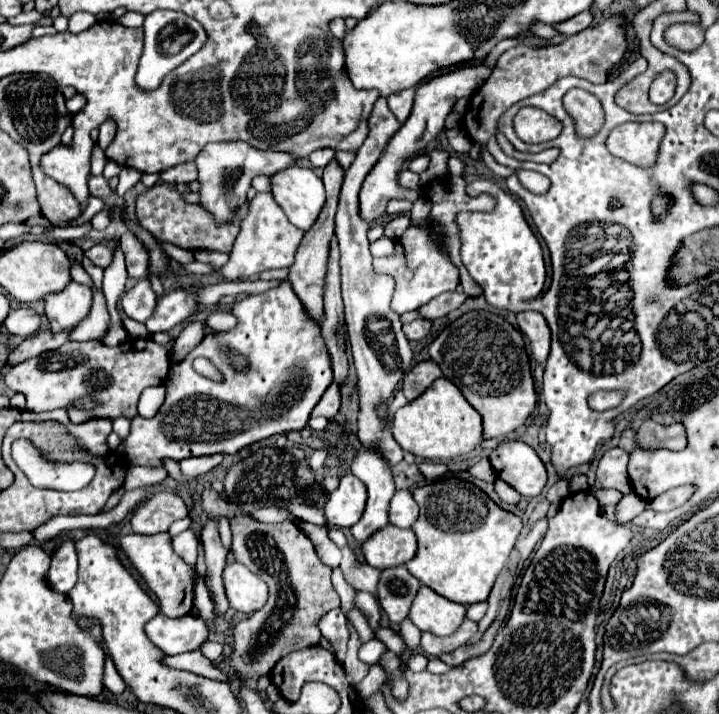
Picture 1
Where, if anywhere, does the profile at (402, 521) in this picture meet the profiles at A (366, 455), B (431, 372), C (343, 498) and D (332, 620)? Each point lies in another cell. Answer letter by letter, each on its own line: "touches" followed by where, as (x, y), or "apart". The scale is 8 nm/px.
A: touches (388, 506)
B: apart
C: apart
D: apart

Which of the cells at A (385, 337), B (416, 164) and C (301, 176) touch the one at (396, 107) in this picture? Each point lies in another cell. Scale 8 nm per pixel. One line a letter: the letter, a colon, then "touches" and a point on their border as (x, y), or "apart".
A: touches (392, 112)
B: apart
C: apart

